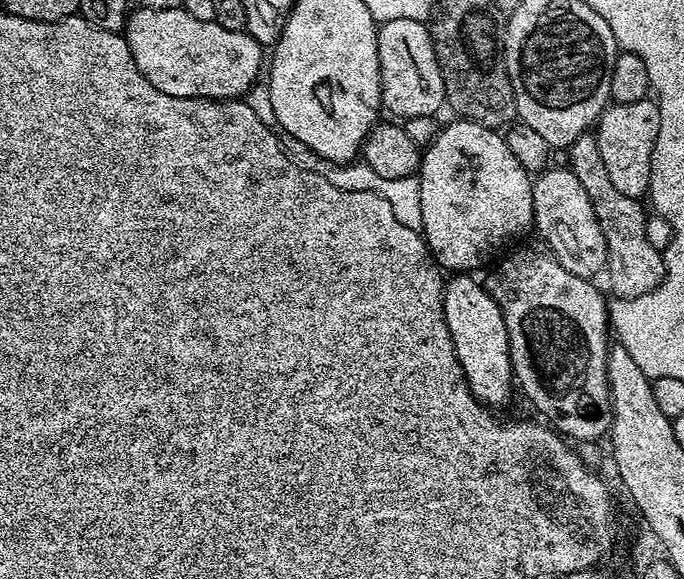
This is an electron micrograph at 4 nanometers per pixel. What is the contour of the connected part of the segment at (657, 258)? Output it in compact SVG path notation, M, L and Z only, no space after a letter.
M586 131L566 150L567 167L572 169L574 178L582 182L582 190L590 197L590 206L594 206L594 214L598 218L598 226L602 226L602 234L606 238L606 277L611 294L618 300L642 298L642 294L650 294L664 280L664 258L661 249L650 246L646 238L646 222L648 216L643 203L634 197L622 194L610 182L605 163L599 154L598 142L591 131Z

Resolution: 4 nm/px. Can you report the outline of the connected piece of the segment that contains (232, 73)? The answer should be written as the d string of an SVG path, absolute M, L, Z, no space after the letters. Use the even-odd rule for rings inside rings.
M137 7L129 15L126 39L134 62L146 82L178 98L206 96L209 100L234 100L243 97L257 83L259 76L256 75L260 72L260 63L263 60L265 63L266 60L265 49L247 31L231 32L215 22L198 22L198 18L190 18L190 14L186 14L183 7L161 12L153 8Z

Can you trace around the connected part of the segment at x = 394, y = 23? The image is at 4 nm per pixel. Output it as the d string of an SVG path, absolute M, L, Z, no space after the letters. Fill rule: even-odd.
M394 18L383 21L376 33L378 42L378 62L380 63L380 98L385 113L393 112L400 116L401 121L423 116L436 116L439 108L445 107L444 83L442 70L438 66L436 51L432 45L432 34L429 25L422 20L414 18Z

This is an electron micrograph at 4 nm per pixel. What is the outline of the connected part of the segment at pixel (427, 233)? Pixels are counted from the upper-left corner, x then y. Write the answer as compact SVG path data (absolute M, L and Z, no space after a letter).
M456 118L453 121L453 124L445 123L441 127L440 133L436 135L436 139L427 145L422 152L420 171L418 173L420 189L422 190L422 226L424 227L422 235L425 244L428 246L428 251L432 254L433 261L441 269L447 270L449 268L449 273L452 274L468 274L476 270L472 268L478 267L499 244L504 244L511 236L520 236L527 228L531 229L533 227L534 198L532 197L532 185L534 180L530 173L514 159L514 154L510 154L510 146L507 139L497 129L487 128L481 124L474 123L472 120L463 118Z

